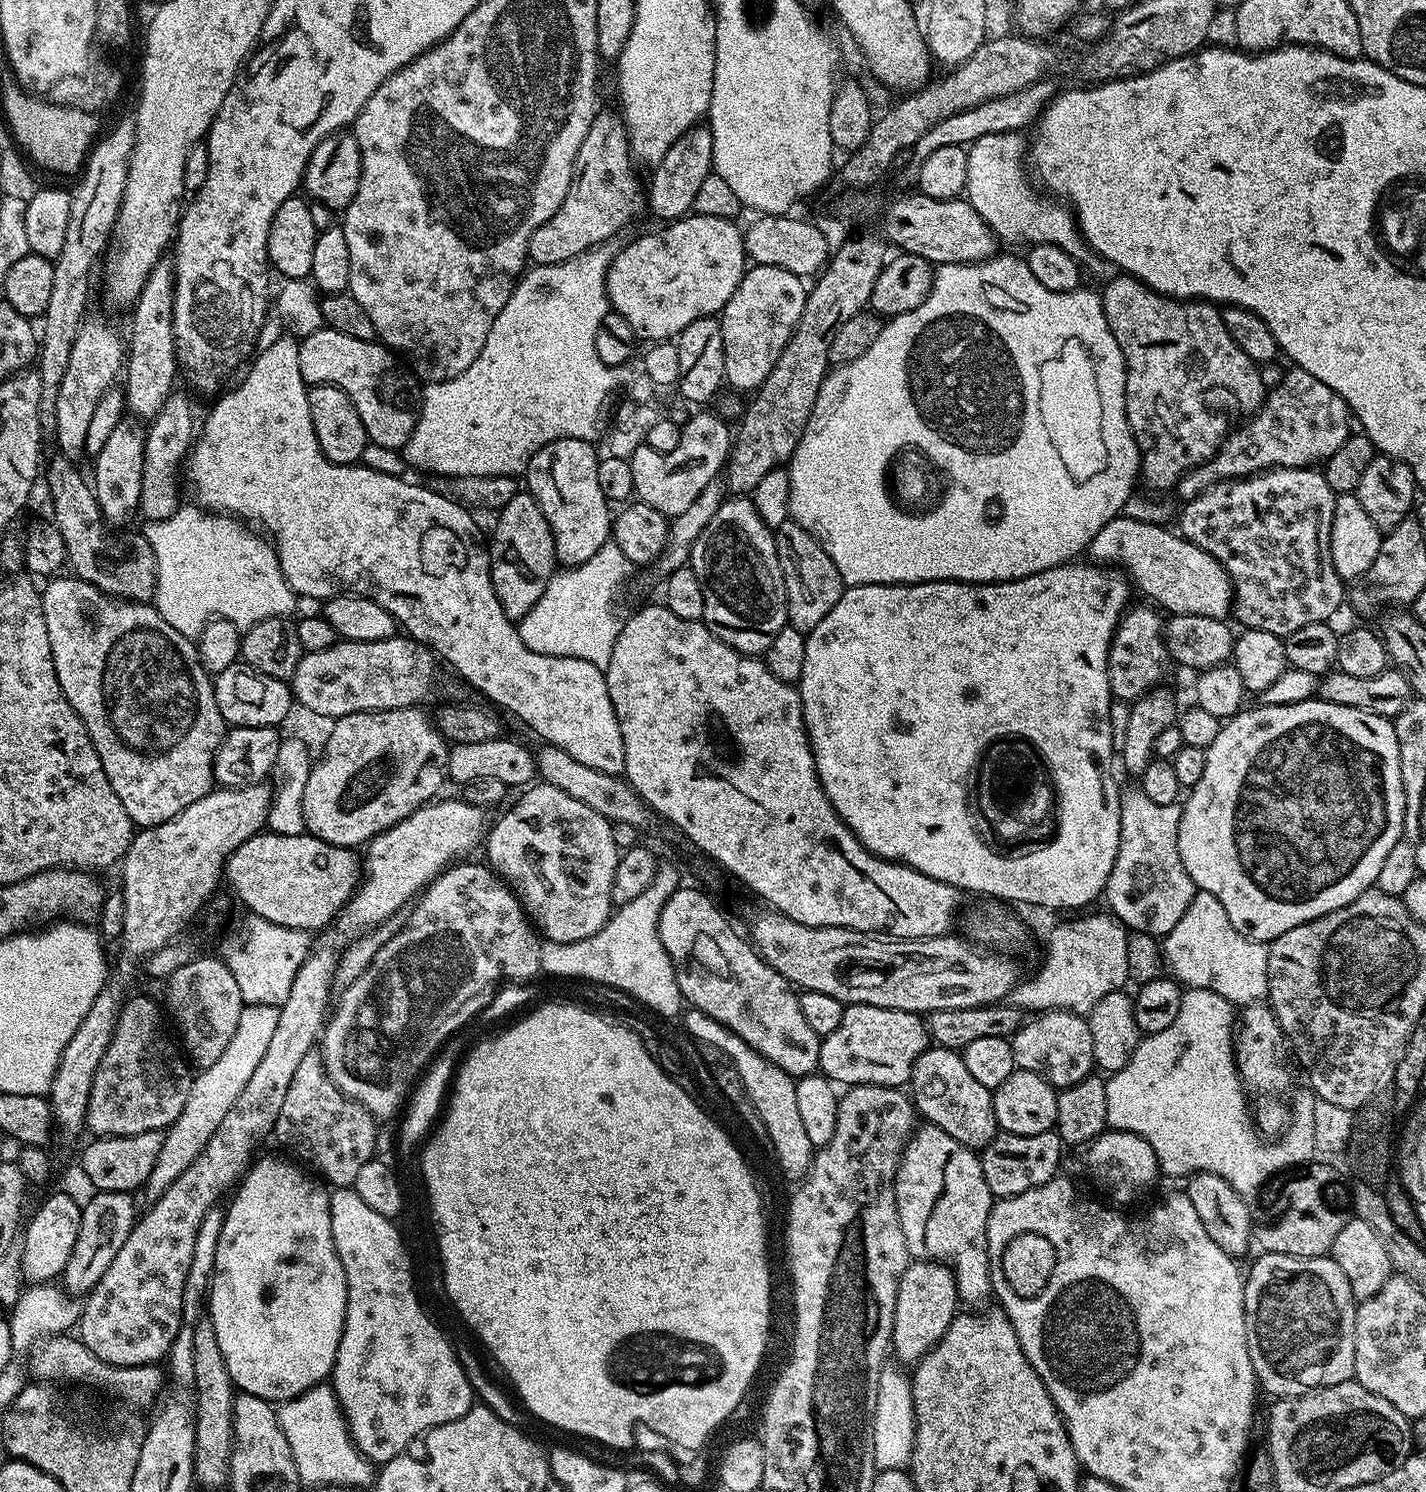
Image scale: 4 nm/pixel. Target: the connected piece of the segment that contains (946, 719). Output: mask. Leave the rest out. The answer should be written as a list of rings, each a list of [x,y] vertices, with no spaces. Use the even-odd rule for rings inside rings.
[[[1069,562],[1060,564],[1050,570],[1042,570],[1038,574],[1030,574],[1021,580],[1004,580],[1000,584],[963,584],[960,580],[932,580],[928,584],[857,584],[855,586],[845,587],[844,593],[834,602],[834,610],[814,626],[814,630],[807,633],[806,636],[806,662],[802,662],[802,674],[798,681],[798,691],[800,701],[802,702],[802,714],[804,715],[804,729],[808,731],[808,741],[812,747],[812,757],[816,773],[820,779],[822,790],[834,806],[834,810],[842,818],[842,822],[847,824],[848,829],[866,846],[866,850],[873,856],[881,856],[883,860],[893,860],[896,864],[905,864],[930,878],[938,878],[938,882],[946,882],[950,886],[959,888],[965,893],[981,892],[981,897],[995,898],[1000,902],[1011,902],[1016,904],[1037,904],[1040,908],[1082,908],[1084,910],[1087,904],[1092,904],[1096,899],[1101,899],[1102,893],[1107,889],[1110,870],[1114,866],[1115,856],[1118,854],[1120,844],[1120,798],[1122,793],[1121,786],[1116,785],[1116,776],[1112,773],[1112,759],[1114,753],[1112,750],[1112,735],[1110,734],[1110,710],[1114,703],[1112,687],[1108,681],[1108,651],[1112,645],[1112,636],[1116,633],[1116,625],[1119,624],[1121,616],[1124,615],[1129,607],[1128,588],[1130,581],[1121,569],[1115,566],[1101,566],[1095,562],[1080,564],[1081,562]],[[1005,738],[1019,738],[1027,740],[1037,752],[1040,753],[1040,759],[1043,760],[1045,768],[1048,770],[1051,787],[1056,788],[1056,812],[1060,815],[1060,829],[1056,832],[1056,837],[1049,842],[1045,848],[1036,848],[1033,852],[1024,852],[1021,856],[1003,856],[1000,852],[995,852],[978,833],[972,829],[972,820],[968,817],[968,775],[972,772],[972,767],[977,767],[978,761],[987,753],[990,745]]]

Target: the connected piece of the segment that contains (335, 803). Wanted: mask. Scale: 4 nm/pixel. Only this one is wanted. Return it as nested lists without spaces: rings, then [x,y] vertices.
[[[417,706],[385,712],[355,712],[337,719],[324,755],[313,763],[302,798],[304,826],[311,835],[327,844],[364,846],[441,795],[440,787],[446,784],[450,744],[433,717],[429,713],[427,716],[424,710]]]

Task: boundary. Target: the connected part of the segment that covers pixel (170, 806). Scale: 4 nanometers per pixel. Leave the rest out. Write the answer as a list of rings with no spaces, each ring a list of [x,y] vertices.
[[[60,574],[49,579],[45,583],[48,585],[43,585],[42,588],[46,634],[50,638],[52,661],[54,670],[58,674],[58,682],[62,686],[62,694],[86,726],[88,737],[96,747],[96,753],[102,762],[102,770],[106,770],[106,778],[110,778],[110,786],[114,786],[114,794],[118,794],[118,802],[126,806],[126,814],[132,819],[133,825],[140,828],[153,828],[186,810],[190,802],[198,802],[198,798],[205,796],[214,787],[212,763],[215,762],[216,751],[225,738],[226,725],[218,710],[213,677],[201,666],[197,645],[189,637],[178,634],[178,630],[174,630],[174,626],[170,626],[170,622],[166,622],[166,618],[162,618],[162,614],[156,611],[151,603],[121,602],[109,596],[107,592],[98,591],[90,582],[72,574],[64,575]]]

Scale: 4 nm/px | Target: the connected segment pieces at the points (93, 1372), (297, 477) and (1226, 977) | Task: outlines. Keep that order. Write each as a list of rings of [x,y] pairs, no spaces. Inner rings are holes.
[[[57,1334],[37,1340],[32,1351],[27,1353],[26,1368],[40,1382],[64,1382],[74,1380],[78,1384],[86,1384],[90,1388],[105,1388],[112,1392],[116,1388],[117,1397],[123,1398],[129,1405],[144,1410],[144,1407],[155,1405],[158,1397],[166,1388],[166,1372],[159,1363],[143,1364],[133,1368],[115,1368],[113,1364],[102,1362],[87,1346],[72,1334]]]
[[[284,334],[281,340],[273,342],[269,348],[260,352],[260,357],[252,364],[252,369],[244,376],[244,381],[233,392],[228,392],[208,412],[204,420],[204,429],[199,429],[195,437],[192,450],[186,461],[186,480],[196,487],[195,503],[205,510],[216,514],[227,514],[239,518],[244,522],[251,522],[259,526],[270,537],[276,549],[276,557],[284,575],[284,581],[297,597],[309,596],[312,600],[323,602],[333,596],[355,594],[364,596],[367,600],[378,602],[396,620],[397,625],[407,635],[420,644],[425,644],[436,653],[441,661],[444,660],[469,684],[477,688],[491,705],[497,709],[517,716],[532,732],[541,736],[541,741],[558,746],[582,762],[582,766],[590,766],[594,770],[602,770],[602,774],[619,776],[624,770],[624,743],[622,730],[618,726],[618,718],[614,714],[614,706],[610,702],[610,694],[606,690],[604,669],[594,666],[590,662],[582,662],[582,658],[566,658],[565,656],[551,656],[532,652],[522,642],[520,629],[509,620],[506,610],[502,610],[502,602],[498,602],[498,594],[494,590],[492,581],[492,558],[489,545],[480,537],[480,528],[471,516],[469,509],[460,500],[451,495],[436,493],[423,483],[411,484],[400,476],[391,476],[388,472],[379,472],[376,468],[363,468],[363,463],[335,464],[326,459],[318,446],[318,434],[314,434],[314,422],[310,422],[310,402],[308,401],[309,385],[304,383],[302,370],[298,366],[299,343],[291,335]]]
[[[1197,891],[1190,906],[1186,906],[1186,914],[1178,918],[1178,926],[1162,940],[1163,963],[1181,985],[1214,990],[1214,994],[1222,994],[1222,998],[1234,1006],[1255,1004],[1267,997],[1268,950],[1267,943],[1238,934],[1238,930],[1230,926],[1222,902],[1218,902],[1214,894],[1201,891]]]

